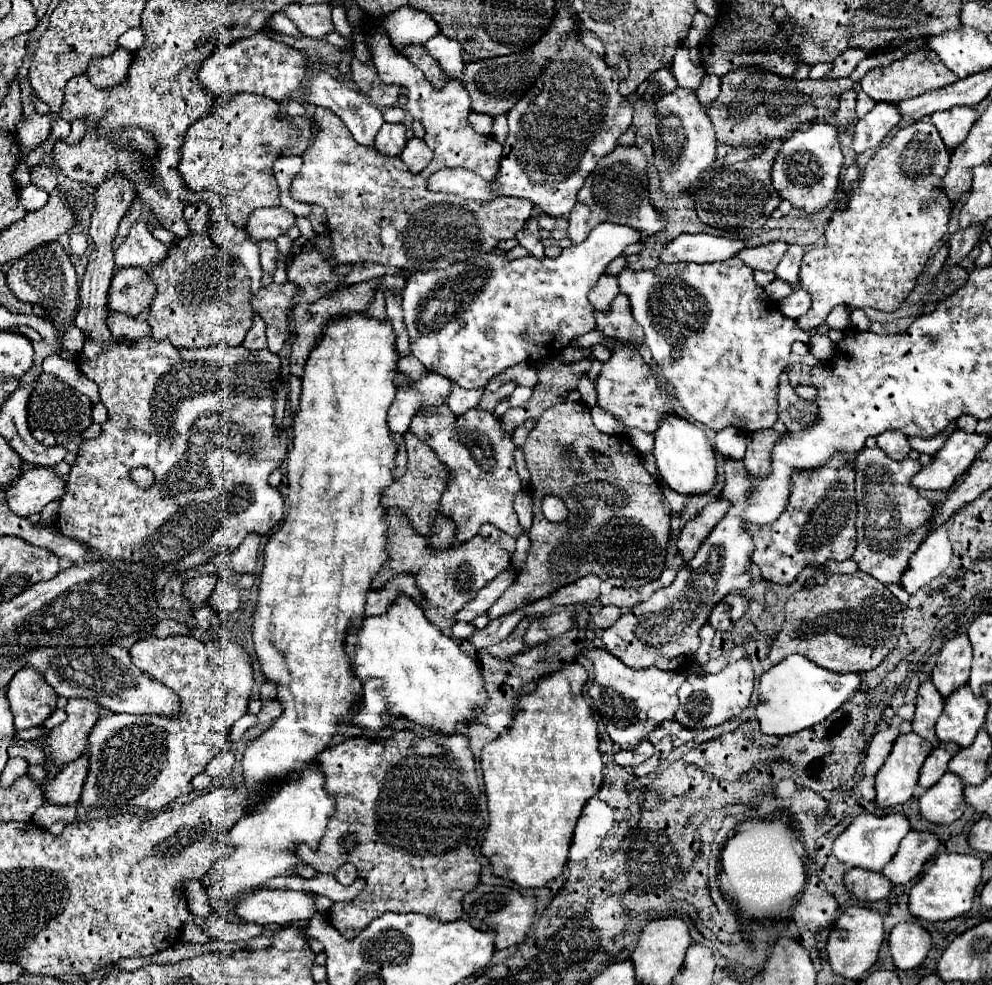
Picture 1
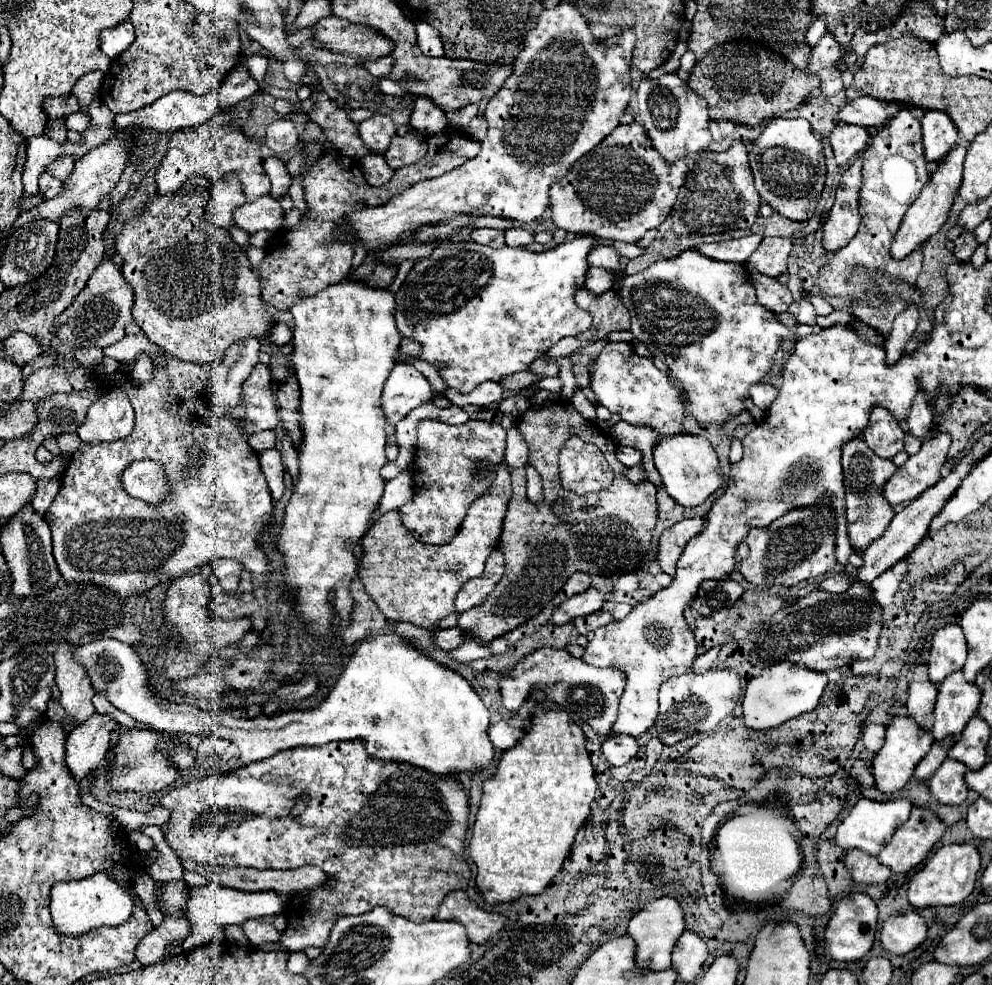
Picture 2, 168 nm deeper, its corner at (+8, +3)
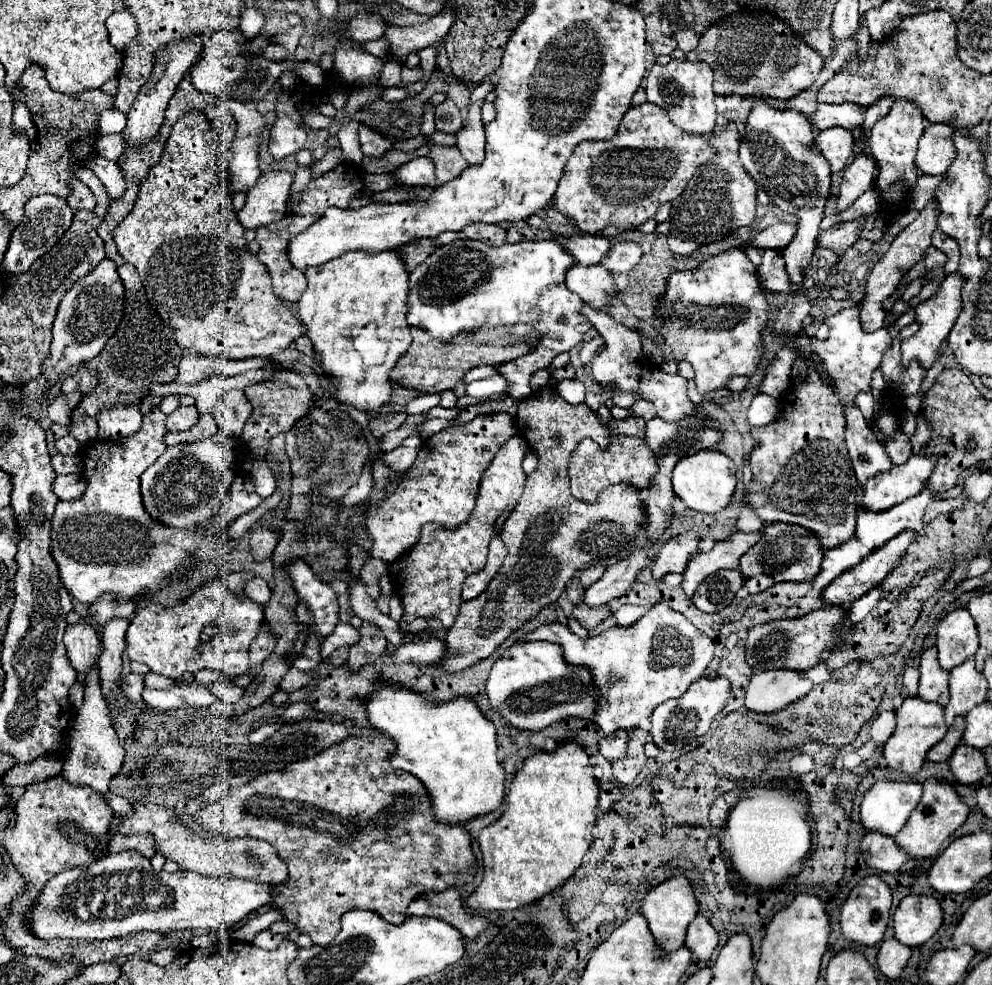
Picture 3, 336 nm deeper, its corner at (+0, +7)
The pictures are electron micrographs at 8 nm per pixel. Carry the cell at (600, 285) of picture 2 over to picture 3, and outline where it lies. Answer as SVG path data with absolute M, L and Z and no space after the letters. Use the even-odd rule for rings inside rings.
M617 242L611 252L601 260L601 266L609 272L629 272L641 258L641 248L635 242Z

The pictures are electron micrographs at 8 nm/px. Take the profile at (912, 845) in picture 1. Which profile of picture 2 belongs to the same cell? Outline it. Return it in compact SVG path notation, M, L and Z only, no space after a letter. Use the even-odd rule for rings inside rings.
M913 806L907 824L899 826L895 836L879 852L879 862L889 866L891 872L909 872L927 860L933 846L945 832L943 820L927 806Z

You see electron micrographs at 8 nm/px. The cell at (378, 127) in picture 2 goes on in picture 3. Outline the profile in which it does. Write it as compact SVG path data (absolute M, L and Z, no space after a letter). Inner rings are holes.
M367 124L359 126L359 142L361 142L361 150L367 156L381 156L391 148L391 136L383 134L377 128L371 128Z

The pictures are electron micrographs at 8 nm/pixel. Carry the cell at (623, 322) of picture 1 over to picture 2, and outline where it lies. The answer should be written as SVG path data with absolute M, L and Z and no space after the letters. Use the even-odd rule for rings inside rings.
M583 286L575 294L575 302L579 308L591 312L593 326L575 338L563 338L559 344L555 344L549 350L547 354L549 358L555 358L555 360L565 358L575 350L589 346L591 342L605 340L607 334L613 330L629 330L629 312L613 290L603 292L599 296L591 296L591 292L587 292L587 288Z

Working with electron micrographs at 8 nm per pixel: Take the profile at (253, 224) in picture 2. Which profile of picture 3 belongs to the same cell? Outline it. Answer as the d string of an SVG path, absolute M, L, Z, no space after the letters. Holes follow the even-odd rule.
M291 172L261 174L259 184L255 184L251 192L247 192L245 206L237 212L239 222L245 228L261 228L271 222L283 220L287 212L287 196L291 182Z

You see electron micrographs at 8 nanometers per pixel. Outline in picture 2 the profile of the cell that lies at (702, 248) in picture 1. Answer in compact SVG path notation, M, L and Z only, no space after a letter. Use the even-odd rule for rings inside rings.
M751 234L743 236L739 240L725 240L717 244L703 244L697 250L705 256L711 256L713 260L727 260L727 262L745 262L761 244L765 236L763 234Z

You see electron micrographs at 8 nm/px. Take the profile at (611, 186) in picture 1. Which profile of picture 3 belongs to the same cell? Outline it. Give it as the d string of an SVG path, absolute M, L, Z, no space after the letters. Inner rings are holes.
M645 102L627 112L623 122L619 124L619 132L615 134L615 138L605 142L583 142L579 148L575 148L559 180L553 202L555 208L563 216L571 218L577 224L577 228L585 234L597 234L605 226L615 226L623 232L635 230L641 224L645 224L649 218L653 218L659 206L675 200L685 190L687 182L697 172L697 168L713 160L713 154L715 150L709 146L709 142L703 136L691 136L679 132L667 120L661 108L655 108L655 104Z

